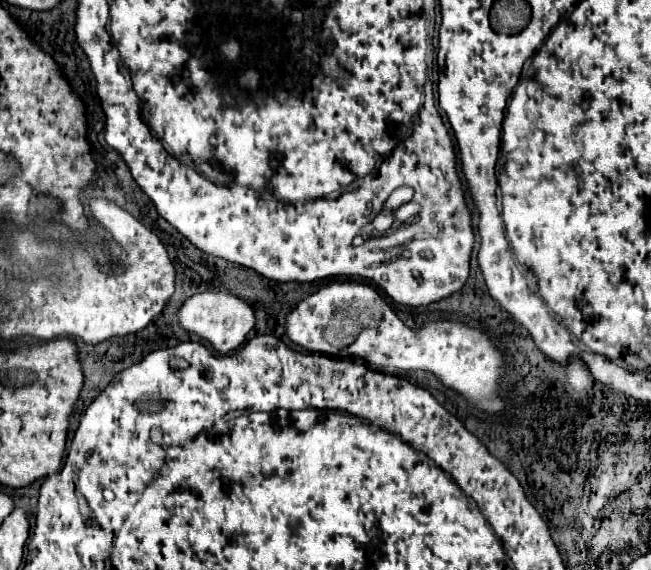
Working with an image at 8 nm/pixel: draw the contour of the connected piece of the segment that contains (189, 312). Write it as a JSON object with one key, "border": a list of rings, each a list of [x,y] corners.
{"border":[[[229,292],[195,294],[183,302],[177,316],[179,316],[179,326],[185,332],[191,332],[191,334],[207,340],[213,346],[213,350],[219,354],[227,354],[227,352],[237,350],[245,342],[251,328],[255,326],[253,308]]]}

